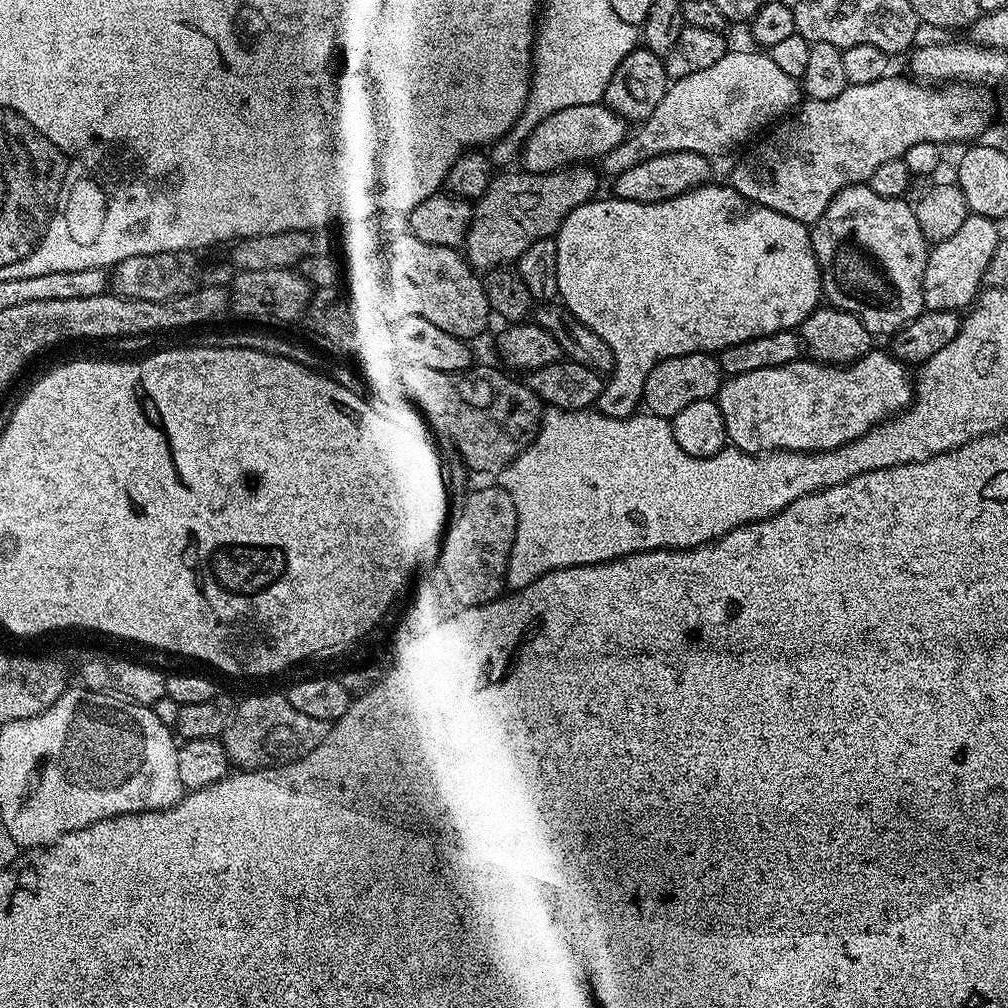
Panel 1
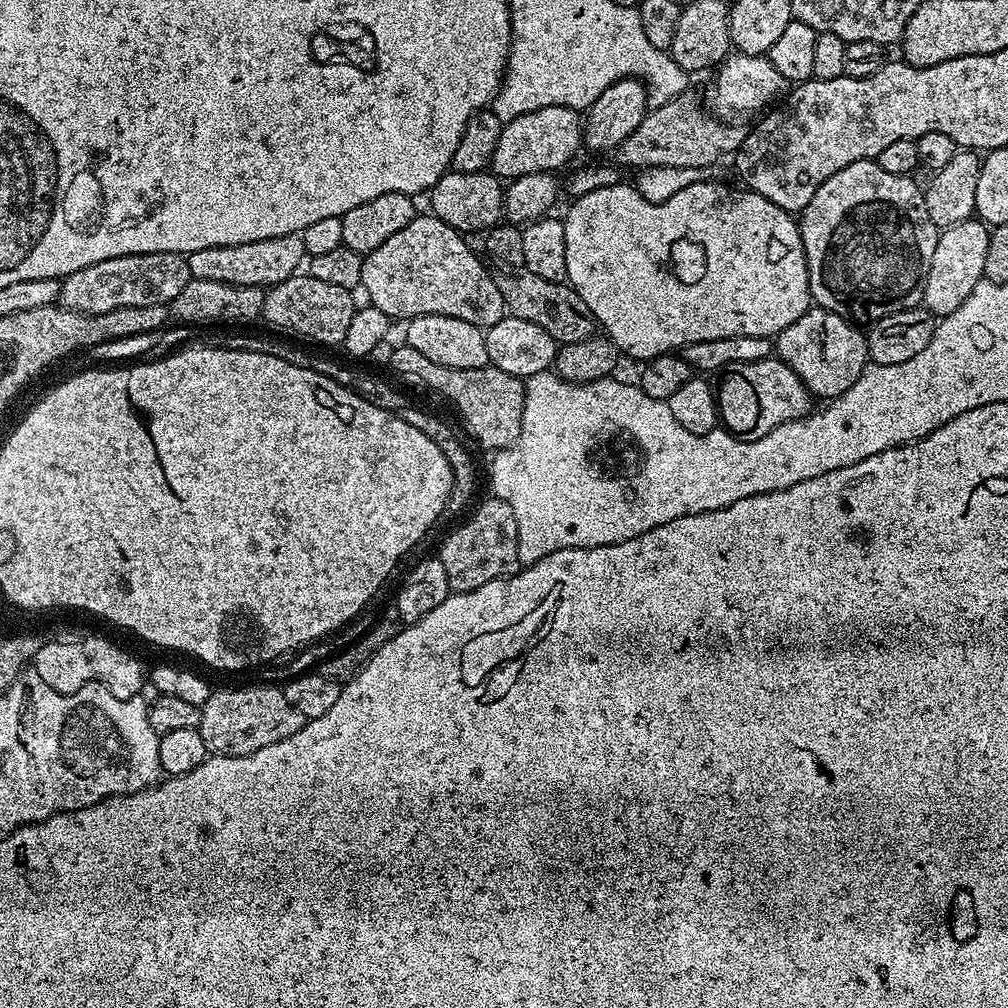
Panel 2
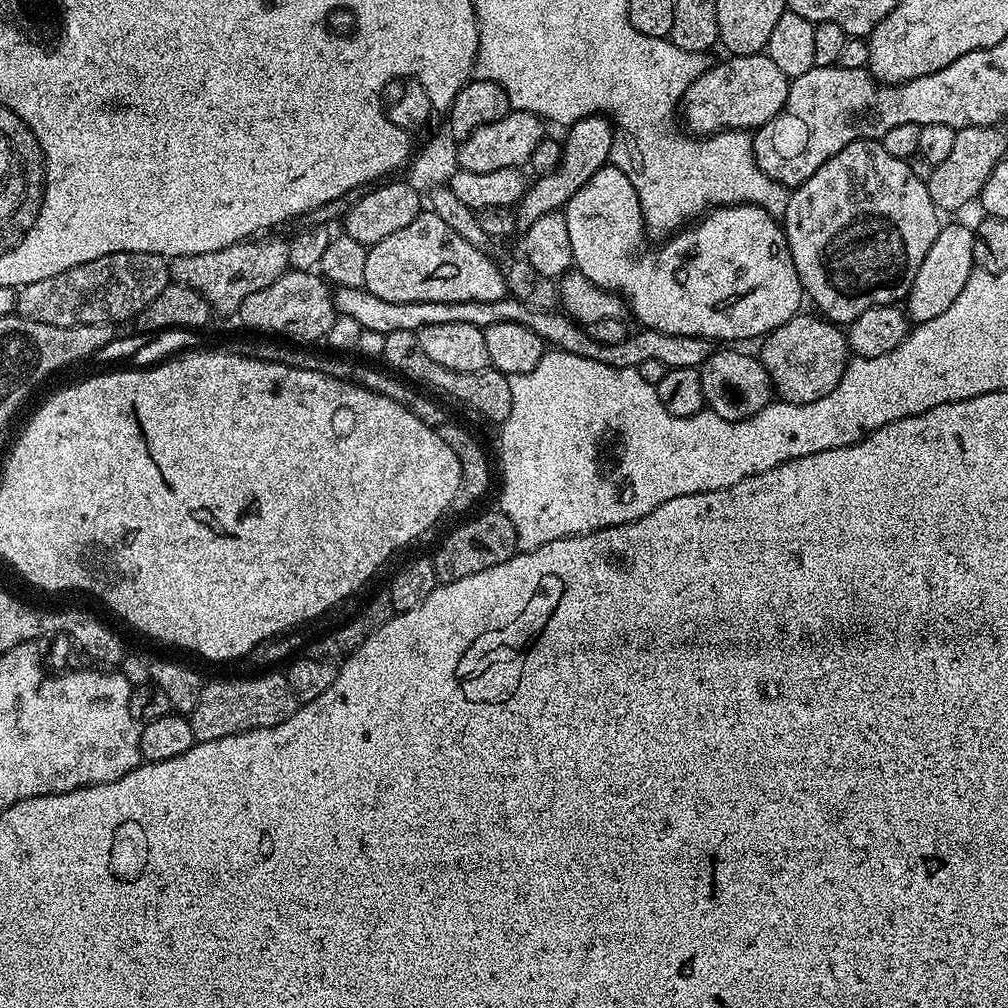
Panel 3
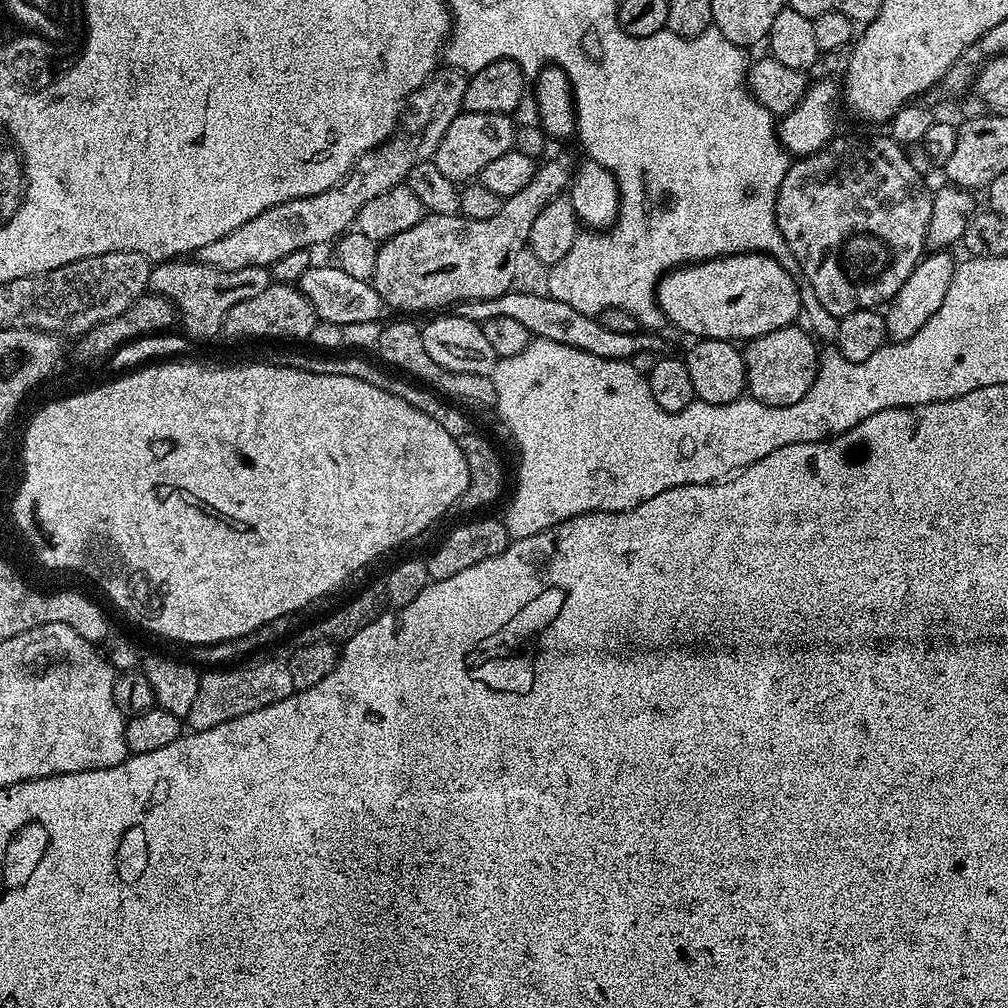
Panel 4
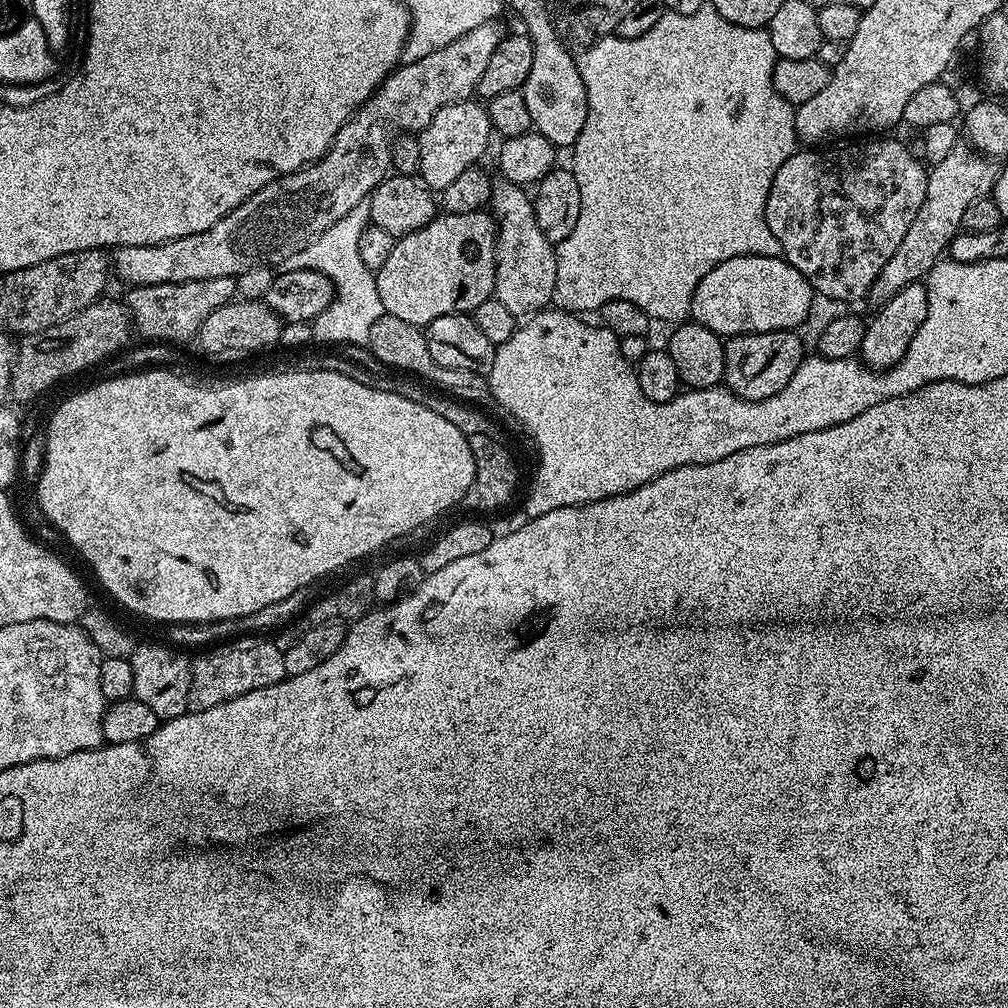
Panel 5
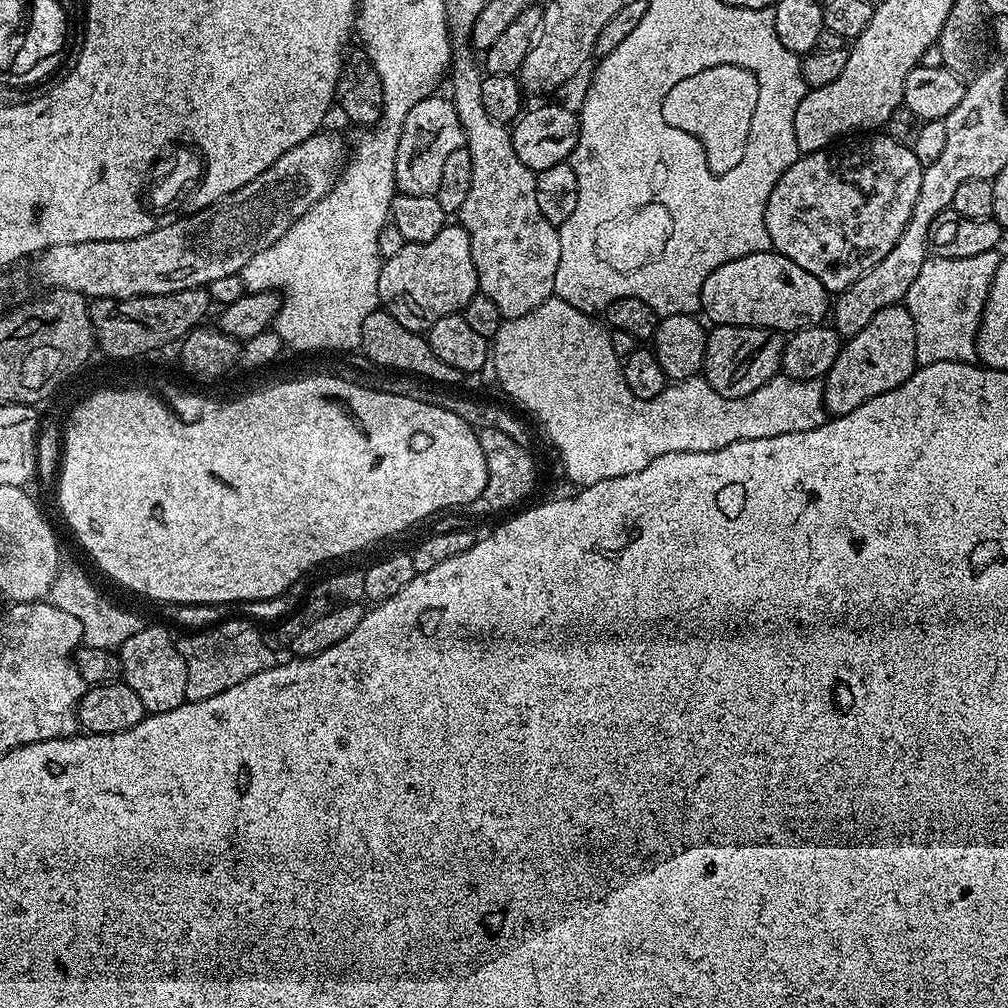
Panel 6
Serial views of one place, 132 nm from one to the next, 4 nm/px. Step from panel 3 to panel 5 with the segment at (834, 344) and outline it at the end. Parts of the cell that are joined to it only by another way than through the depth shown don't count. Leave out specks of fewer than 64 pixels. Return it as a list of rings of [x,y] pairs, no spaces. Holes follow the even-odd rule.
[[[795,331],[751,332],[724,340],[723,387],[743,400],[765,400],[782,390],[803,362],[806,349]]]

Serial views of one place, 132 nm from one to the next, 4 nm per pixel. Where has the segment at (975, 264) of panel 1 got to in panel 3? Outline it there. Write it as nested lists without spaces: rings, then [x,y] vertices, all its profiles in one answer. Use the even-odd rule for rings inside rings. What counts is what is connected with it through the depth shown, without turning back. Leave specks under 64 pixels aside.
[[[945,223],[941,227],[938,238],[934,238],[934,246],[926,250],[926,258],[922,258],[922,266],[918,266],[918,274],[914,274],[914,282],[906,297],[906,311],[913,325],[930,322],[930,318],[938,318],[938,314],[950,310],[954,298],[958,298],[962,286],[966,286],[966,278],[974,271],[974,232],[964,224]]]

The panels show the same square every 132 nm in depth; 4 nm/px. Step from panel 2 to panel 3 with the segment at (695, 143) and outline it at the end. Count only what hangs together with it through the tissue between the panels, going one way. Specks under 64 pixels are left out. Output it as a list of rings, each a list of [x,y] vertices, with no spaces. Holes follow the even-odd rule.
[[[766,54],[754,56],[732,56],[721,64],[713,63],[686,90],[682,101],[682,120],[688,123],[687,131],[692,134],[711,134],[728,130],[759,130],[770,123],[784,109],[788,97],[790,78]]]

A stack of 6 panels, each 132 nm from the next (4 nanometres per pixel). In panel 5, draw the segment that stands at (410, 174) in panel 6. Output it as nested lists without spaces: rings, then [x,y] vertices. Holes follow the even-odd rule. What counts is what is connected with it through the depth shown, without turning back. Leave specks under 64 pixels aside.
[[[475,99],[459,100],[453,104],[442,106],[434,118],[430,118],[430,126],[426,126],[419,133],[420,146],[420,171],[419,179],[428,188],[439,190],[450,186],[462,170],[471,168],[481,163],[488,143],[494,140],[492,123],[488,117],[488,109],[483,103]]]

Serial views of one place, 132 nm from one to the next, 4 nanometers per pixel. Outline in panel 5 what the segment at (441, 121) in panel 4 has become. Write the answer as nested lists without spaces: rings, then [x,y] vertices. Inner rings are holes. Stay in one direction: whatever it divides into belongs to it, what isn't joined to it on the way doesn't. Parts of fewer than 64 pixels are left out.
[[[489,22],[482,26],[474,26],[474,30],[464,32],[462,38],[454,38],[450,46],[434,50],[434,54],[426,54],[426,58],[401,63],[372,93],[367,104],[363,104],[345,122],[342,130],[338,130],[334,142],[320,160],[262,186],[262,190],[250,194],[250,198],[246,198],[237,208],[230,210],[230,214],[218,218],[218,222],[214,222],[210,230],[202,230],[202,234],[190,234],[186,238],[174,238],[170,242],[154,246],[126,246],[115,249],[115,275],[117,272],[128,286],[162,282],[177,284],[202,278],[235,278],[259,264],[283,265],[291,256],[301,252],[311,240],[317,240],[326,230],[330,230],[330,226],[334,226],[338,218],[346,218],[346,214],[350,214],[354,206],[367,201],[373,190],[389,175],[392,167],[392,141],[395,137],[423,132],[426,126],[430,126],[430,118],[434,118],[434,114],[438,114],[442,106],[467,100],[475,93],[476,84],[482,78],[482,70],[486,70],[490,57],[494,50],[498,50],[506,35],[505,29],[500,29],[498,25],[499,23]]]

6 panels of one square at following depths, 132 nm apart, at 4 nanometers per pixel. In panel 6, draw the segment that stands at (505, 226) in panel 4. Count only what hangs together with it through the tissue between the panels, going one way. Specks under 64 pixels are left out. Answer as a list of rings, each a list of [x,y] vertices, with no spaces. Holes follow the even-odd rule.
[[[456,222],[445,223],[444,229],[434,238],[430,238],[430,242],[405,243],[404,248],[394,254],[394,258],[381,263],[378,274],[378,294],[383,311],[389,312],[411,332],[421,334],[427,333],[428,329],[434,326],[434,322],[438,322],[438,318],[463,313],[470,298],[477,296],[479,286],[478,274],[474,270],[474,258],[470,254],[470,238]]]

